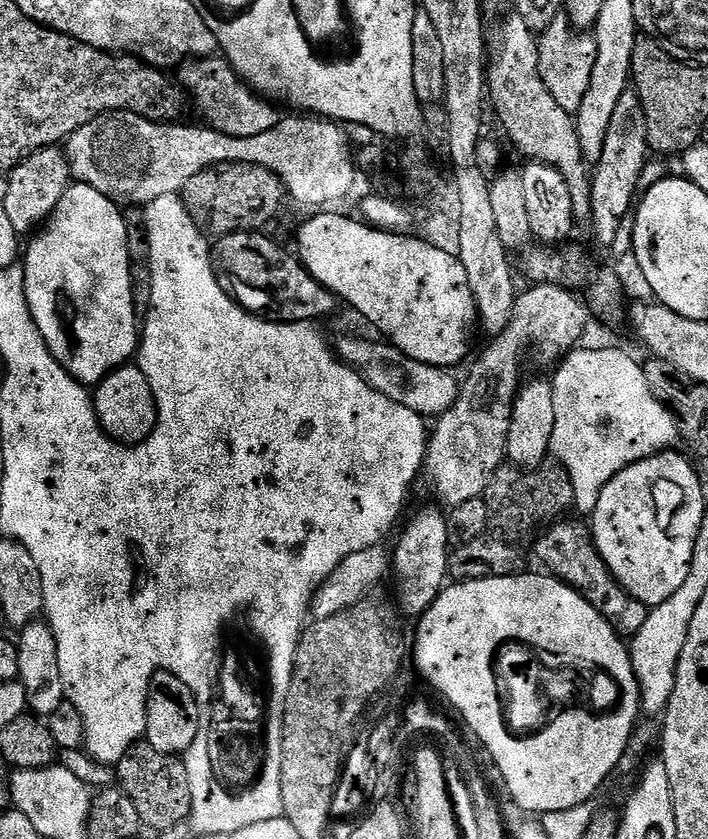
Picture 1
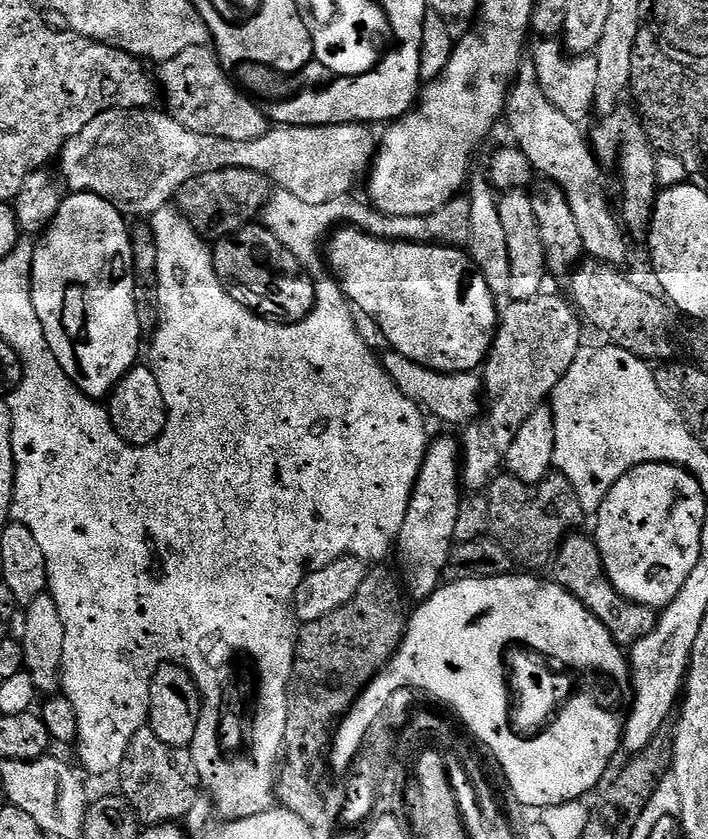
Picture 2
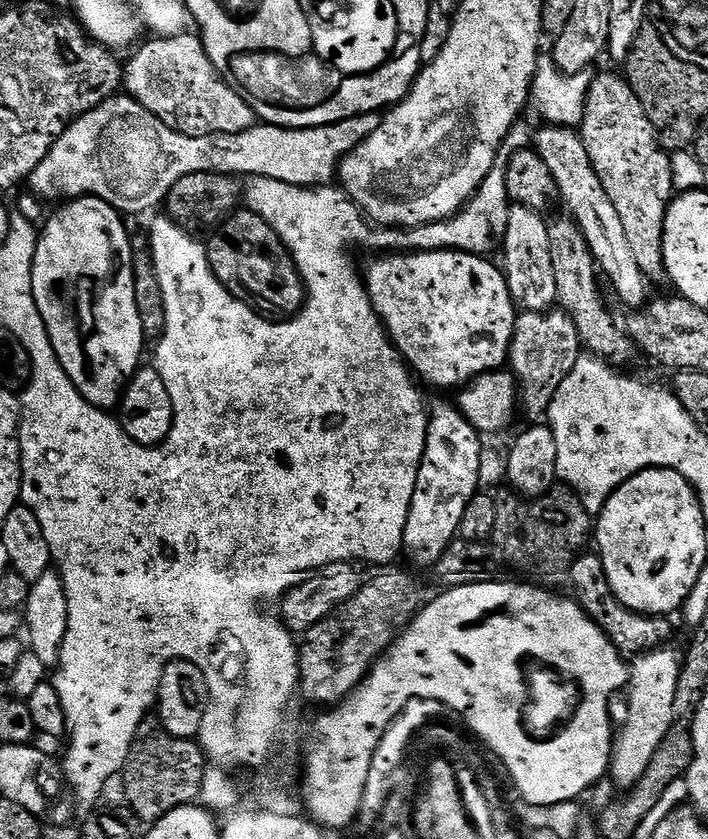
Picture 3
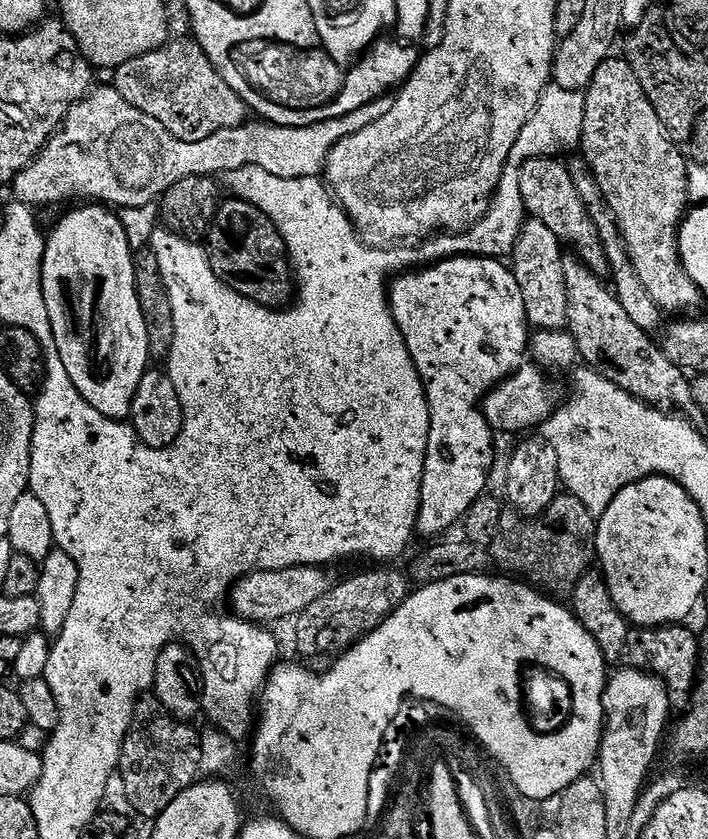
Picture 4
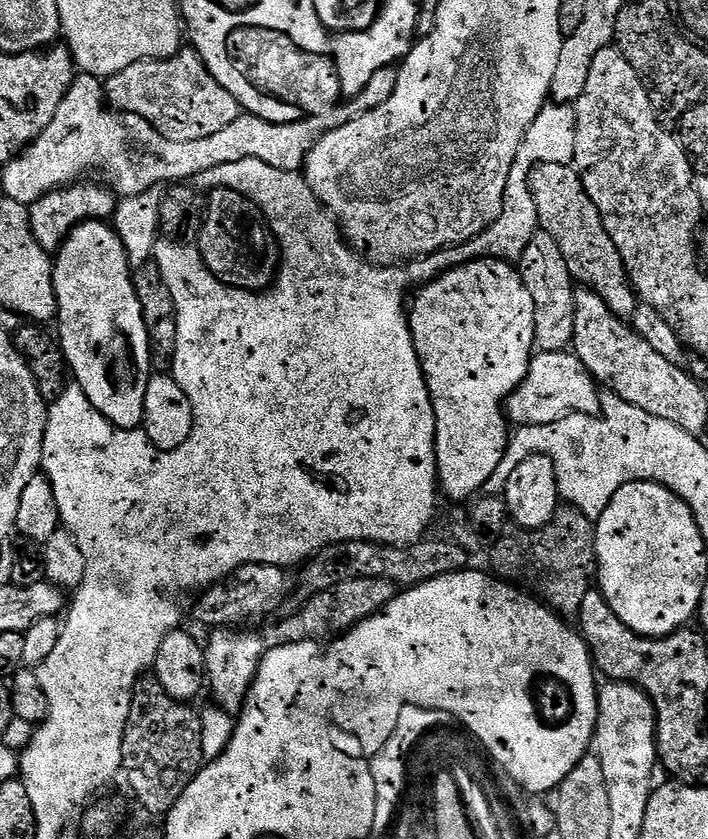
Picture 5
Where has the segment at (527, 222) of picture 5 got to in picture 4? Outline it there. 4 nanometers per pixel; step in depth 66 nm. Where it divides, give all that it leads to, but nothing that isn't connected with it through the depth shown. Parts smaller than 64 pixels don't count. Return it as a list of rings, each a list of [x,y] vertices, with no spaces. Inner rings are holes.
[[[549,83],[534,114],[530,114],[526,126],[522,126],[522,134],[518,134],[518,142],[514,142],[514,150],[510,152],[510,158],[504,167],[504,173],[497,188],[497,199],[492,200],[486,215],[466,232],[437,237],[434,242],[436,249],[429,252],[427,259],[432,262],[451,260],[454,256],[465,254],[483,254],[488,258],[504,258],[512,253],[526,219],[522,202],[522,186],[518,186],[522,166],[526,166],[528,160],[556,158],[561,155],[559,152],[568,152],[571,148],[579,149],[583,125],[584,92],[562,90],[556,84]]]

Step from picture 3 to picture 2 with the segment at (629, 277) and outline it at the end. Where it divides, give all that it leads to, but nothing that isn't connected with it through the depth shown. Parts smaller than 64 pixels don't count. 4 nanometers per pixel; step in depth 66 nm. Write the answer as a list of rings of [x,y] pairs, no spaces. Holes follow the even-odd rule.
[[[531,62],[521,63],[520,71],[508,90],[506,124],[507,120],[508,128],[516,139],[513,140],[515,147],[519,148],[522,154],[526,154],[533,169],[543,179],[551,180],[566,194],[570,210],[578,221],[585,253],[591,259],[601,260],[604,264],[623,265],[623,260],[628,256],[629,237],[613,205],[612,208],[608,205],[608,196],[604,193],[605,169],[596,159],[589,137],[583,132],[585,129],[570,122],[570,118],[566,118],[566,114],[562,114],[558,106],[548,101],[540,88],[540,80],[536,77],[536,67]]]

